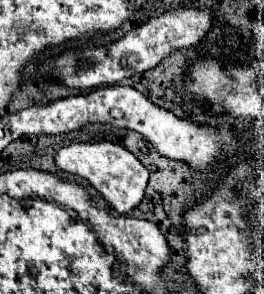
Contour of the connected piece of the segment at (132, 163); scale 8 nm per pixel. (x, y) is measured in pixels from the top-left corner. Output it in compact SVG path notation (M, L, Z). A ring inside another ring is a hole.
M109 141L71 143L69 147L61 147L57 151L55 163L59 169L87 179L107 199L107 203L113 205L113 209L119 211L121 215L129 213L145 197L149 171L143 167L143 163L131 151L127 151L125 147L121 147L117 143L109 143Z

